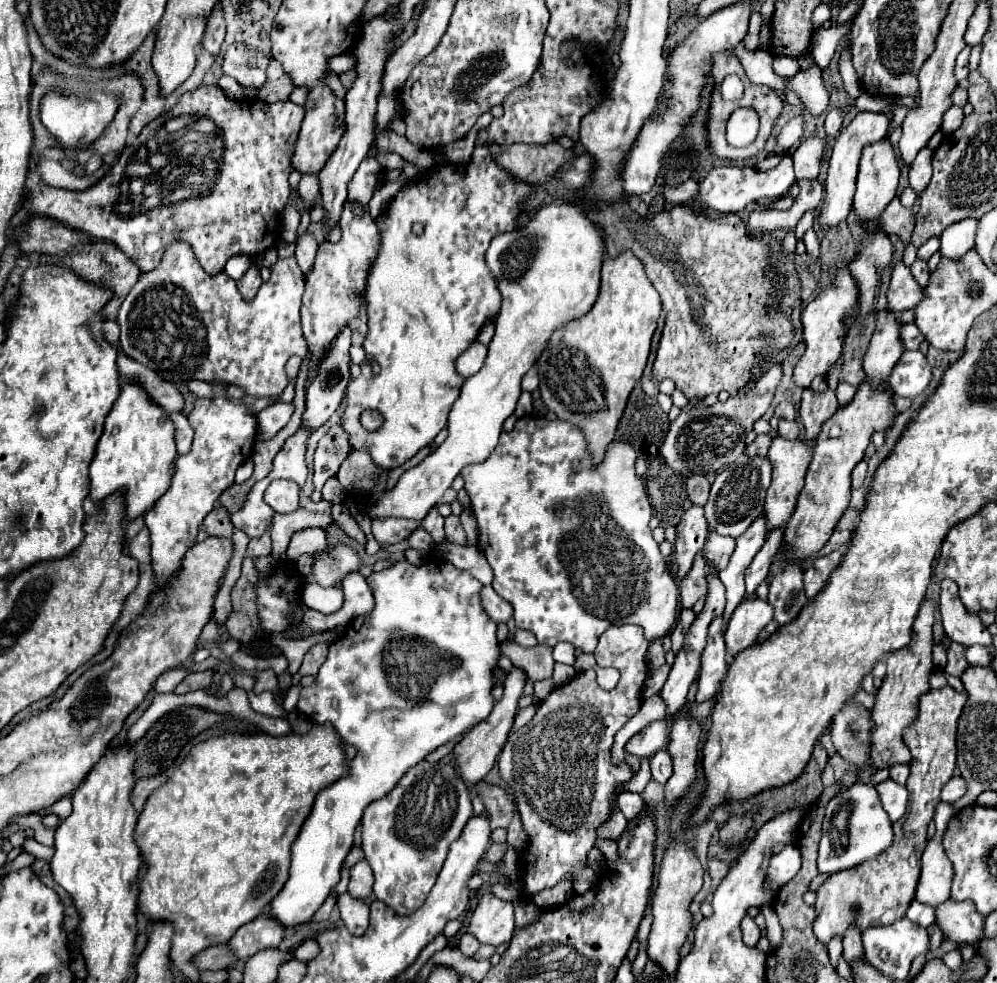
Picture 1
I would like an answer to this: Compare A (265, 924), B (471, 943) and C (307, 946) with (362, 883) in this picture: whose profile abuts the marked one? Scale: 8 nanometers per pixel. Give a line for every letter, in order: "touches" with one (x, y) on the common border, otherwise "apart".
A: apart
B: apart
C: apart

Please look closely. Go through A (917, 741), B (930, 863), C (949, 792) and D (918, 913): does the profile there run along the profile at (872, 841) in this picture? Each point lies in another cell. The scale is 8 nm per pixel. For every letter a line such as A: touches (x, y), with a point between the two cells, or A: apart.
A: touches (868, 859)
B: apart
C: apart
D: apart

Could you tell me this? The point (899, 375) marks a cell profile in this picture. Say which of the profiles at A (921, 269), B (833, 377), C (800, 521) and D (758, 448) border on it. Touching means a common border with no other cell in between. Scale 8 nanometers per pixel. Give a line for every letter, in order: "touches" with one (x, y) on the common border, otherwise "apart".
A: apart
B: apart
C: touches (890, 389)
D: apart

